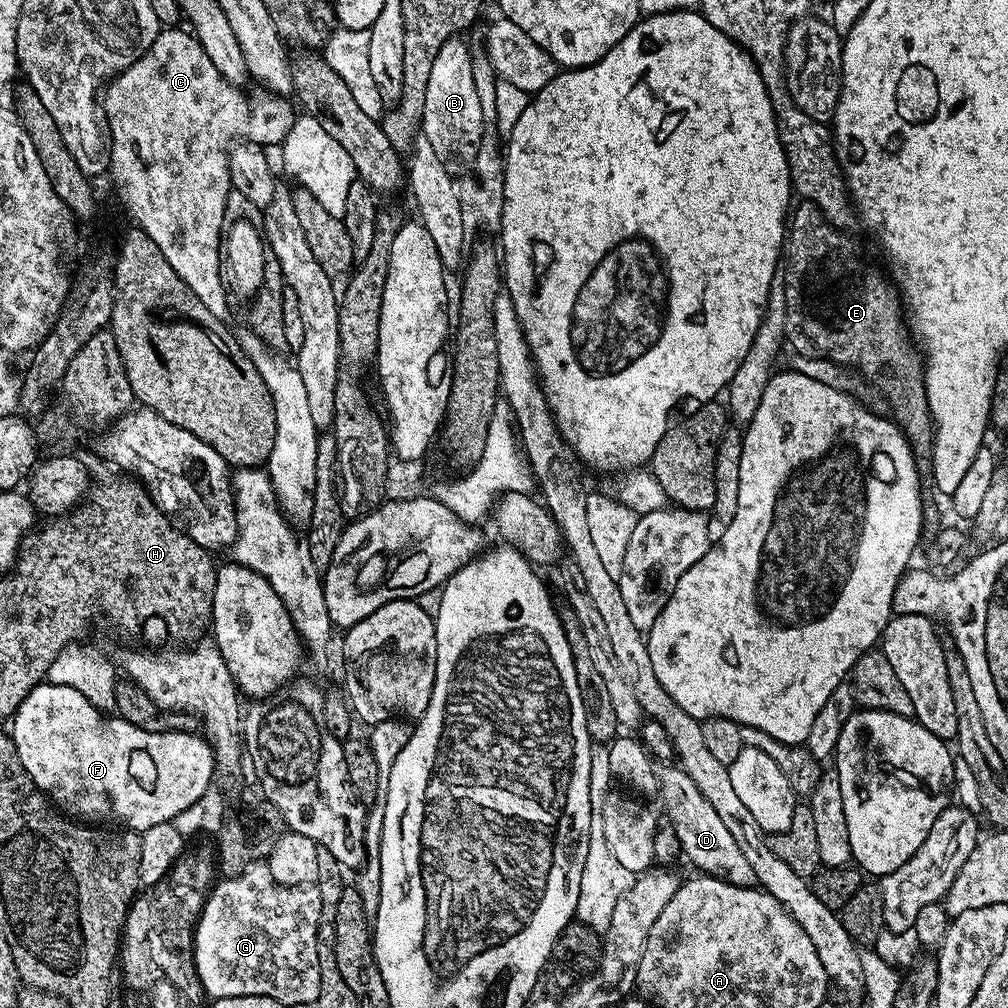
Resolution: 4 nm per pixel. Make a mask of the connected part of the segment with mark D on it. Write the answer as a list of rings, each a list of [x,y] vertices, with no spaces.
[[[664,764],[657,769],[657,785],[665,806],[668,808],[669,823],[679,840],[681,855],[688,858],[703,875],[727,880],[739,888],[753,888],[758,884],[756,872],[740,851],[735,839],[721,821],[717,811],[688,774],[674,764]]]

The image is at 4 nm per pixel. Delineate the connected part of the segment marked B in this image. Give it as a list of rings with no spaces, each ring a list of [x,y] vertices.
[[[463,39],[447,40],[442,50],[438,50],[438,58],[434,58],[430,82],[426,82],[426,106],[420,127],[426,140],[434,146],[438,158],[452,174],[463,174],[472,167],[482,139],[482,107],[474,86],[469,45]]]

